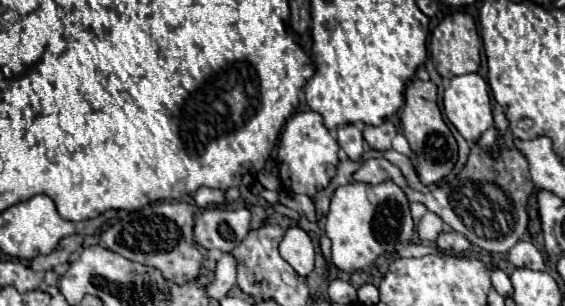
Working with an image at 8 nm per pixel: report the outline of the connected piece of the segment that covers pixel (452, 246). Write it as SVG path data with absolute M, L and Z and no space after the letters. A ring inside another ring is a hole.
M449 232L449 234L439 234L437 246L449 254L461 254L461 252L467 252L471 248L471 242L457 232Z

